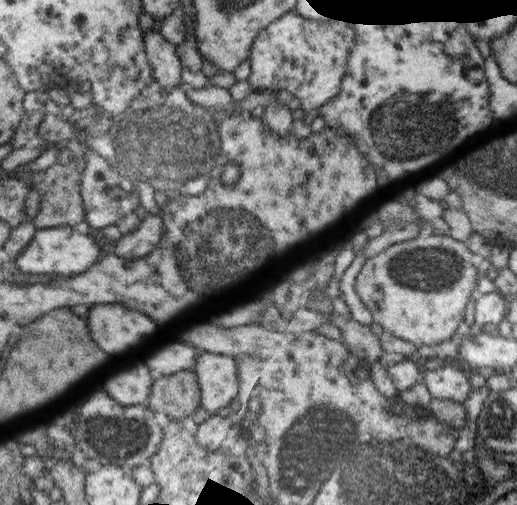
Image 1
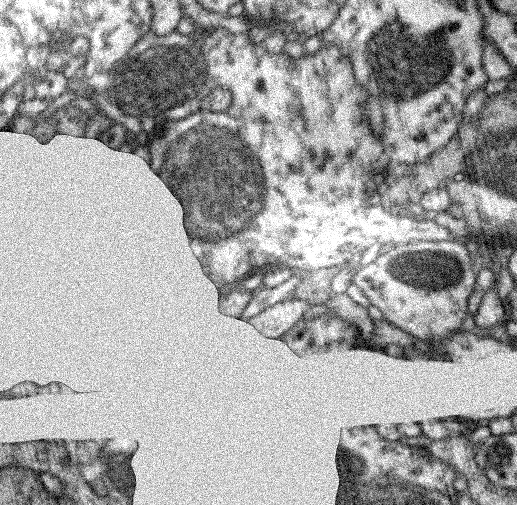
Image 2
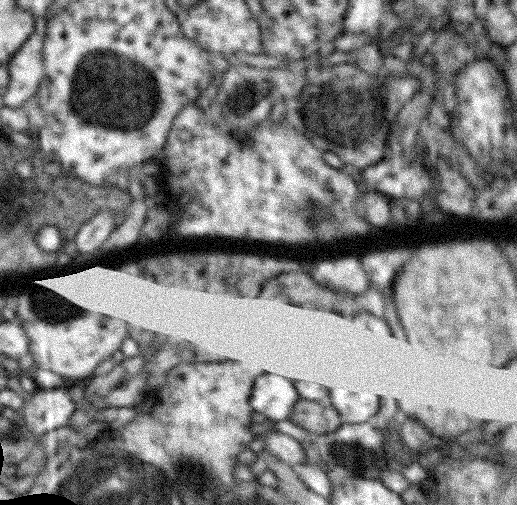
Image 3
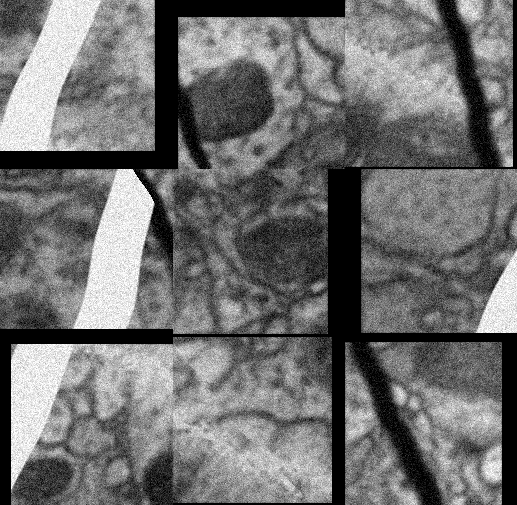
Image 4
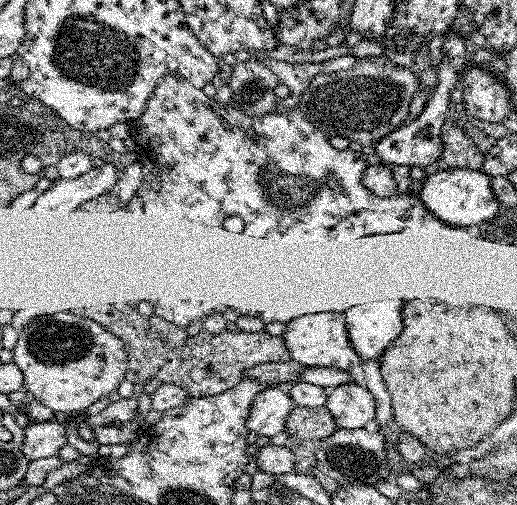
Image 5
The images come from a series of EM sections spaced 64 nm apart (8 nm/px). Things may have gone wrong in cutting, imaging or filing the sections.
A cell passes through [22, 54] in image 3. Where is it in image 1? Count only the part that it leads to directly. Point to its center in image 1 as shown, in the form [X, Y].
[508, 101]

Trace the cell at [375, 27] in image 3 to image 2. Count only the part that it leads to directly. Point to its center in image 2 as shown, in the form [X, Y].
[166, 14]

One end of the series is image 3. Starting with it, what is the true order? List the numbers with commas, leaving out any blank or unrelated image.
3, 5, 4, 1, 2

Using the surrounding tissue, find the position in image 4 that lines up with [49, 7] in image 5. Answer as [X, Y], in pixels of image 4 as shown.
[273, 53]

